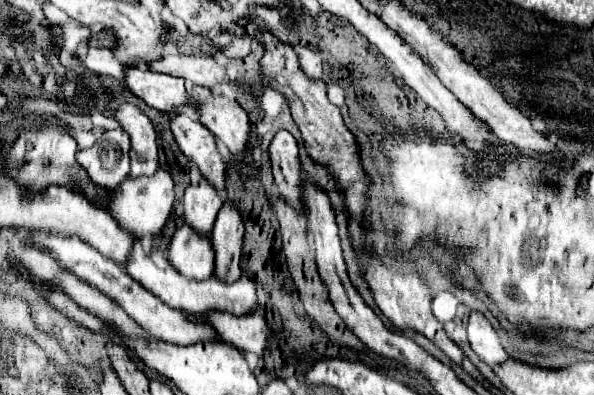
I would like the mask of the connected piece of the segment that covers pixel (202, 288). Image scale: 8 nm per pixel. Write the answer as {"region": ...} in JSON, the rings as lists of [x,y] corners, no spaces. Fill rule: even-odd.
{"region":[[[135,240],[131,256],[127,258],[127,264],[123,264],[123,270],[135,280],[139,282],[145,290],[149,290],[151,294],[155,294],[157,298],[161,298],[167,306],[175,308],[175,310],[183,310],[183,312],[209,312],[209,310],[221,310],[221,312],[231,312],[235,316],[243,314],[243,312],[251,312],[257,304],[257,286],[255,282],[249,278],[249,274],[243,274],[235,284],[219,284],[219,280],[203,280],[203,282],[195,282],[195,280],[183,280],[179,276],[179,272],[175,272],[171,268],[171,264],[167,264],[167,256],[165,252],[153,248],[149,254],[145,254],[143,246],[139,240]]]}

